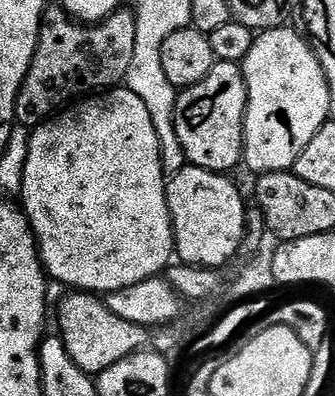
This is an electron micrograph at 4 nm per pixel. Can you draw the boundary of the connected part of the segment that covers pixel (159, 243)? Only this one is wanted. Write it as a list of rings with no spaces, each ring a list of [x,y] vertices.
[[[121,85],[115,89],[105,90],[95,97],[85,98],[83,101],[45,119],[40,126],[31,128],[28,136],[24,184],[20,190],[20,195],[22,200],[24,199],[22,210],[28,216],[28,226],[32,229],[36,240],[36,249],[40,252],[40,261],[44,265],[47,278],[52,281],[57,279],[58,282],[65,283],[68,289],[89,293],[121,291],[130,285],[138,285],[147,279],[157,278],[173,262],[172,214],[168,208],[166,172],[164,162],[160,160],[158,133],[154,129],[154,121],[150,121],[150,109],[146,109],[142,97],[138,97],[138,93],[129,91],[127,86]]]

